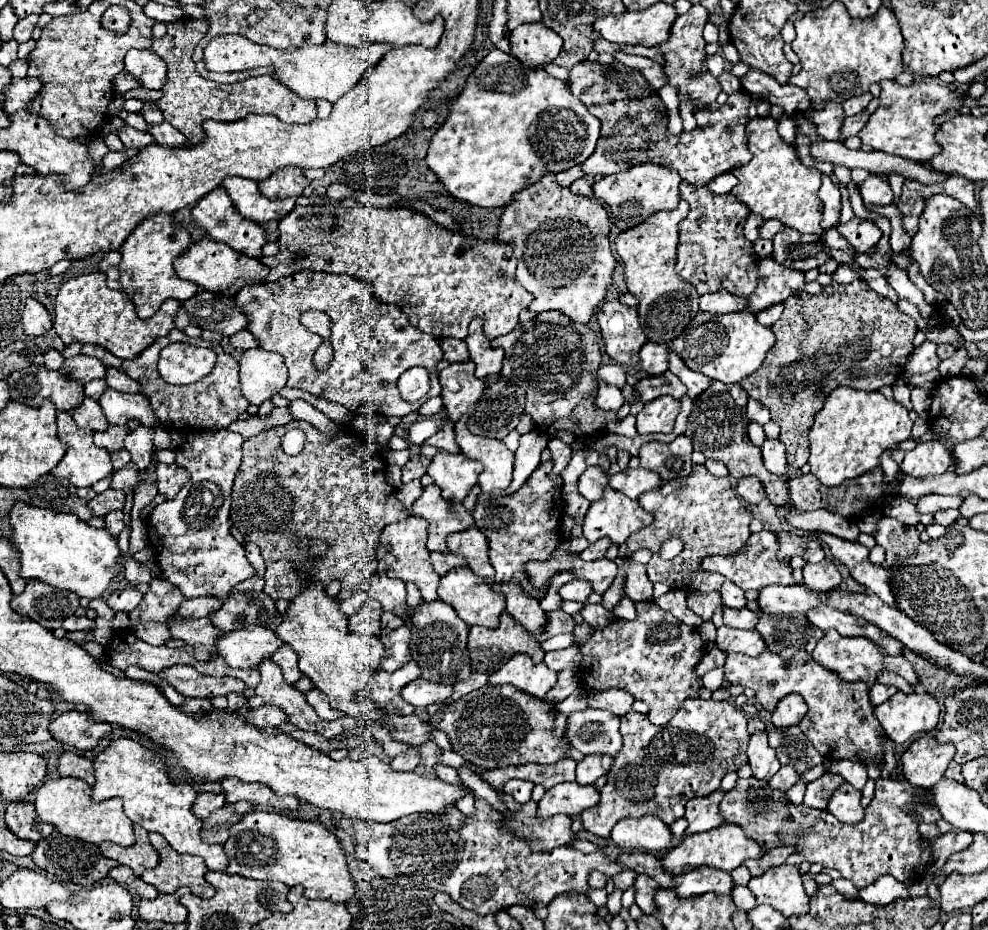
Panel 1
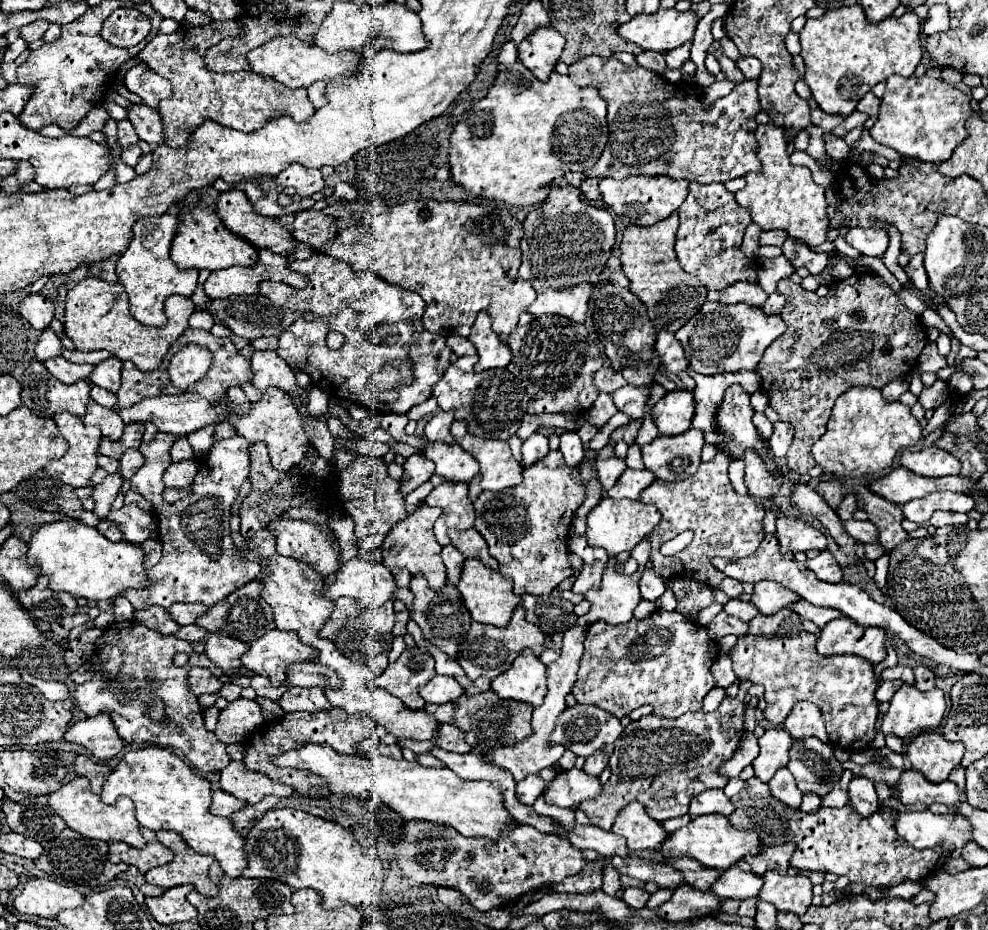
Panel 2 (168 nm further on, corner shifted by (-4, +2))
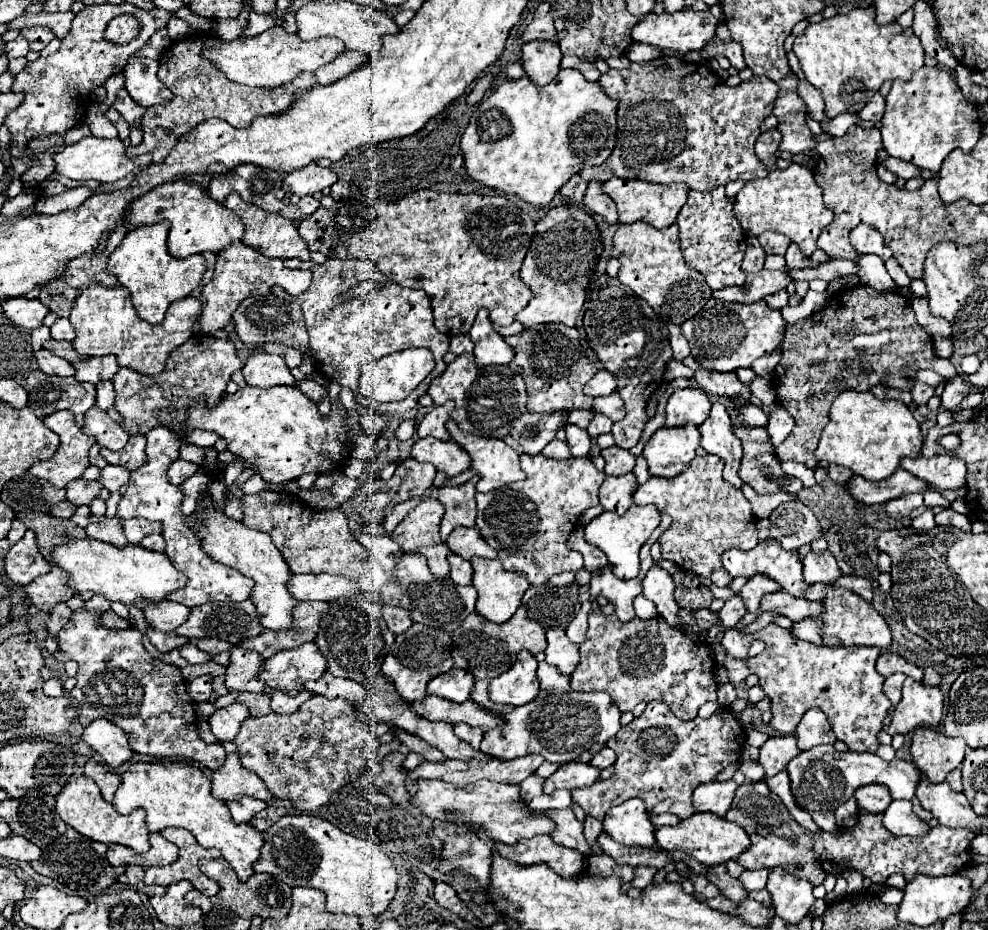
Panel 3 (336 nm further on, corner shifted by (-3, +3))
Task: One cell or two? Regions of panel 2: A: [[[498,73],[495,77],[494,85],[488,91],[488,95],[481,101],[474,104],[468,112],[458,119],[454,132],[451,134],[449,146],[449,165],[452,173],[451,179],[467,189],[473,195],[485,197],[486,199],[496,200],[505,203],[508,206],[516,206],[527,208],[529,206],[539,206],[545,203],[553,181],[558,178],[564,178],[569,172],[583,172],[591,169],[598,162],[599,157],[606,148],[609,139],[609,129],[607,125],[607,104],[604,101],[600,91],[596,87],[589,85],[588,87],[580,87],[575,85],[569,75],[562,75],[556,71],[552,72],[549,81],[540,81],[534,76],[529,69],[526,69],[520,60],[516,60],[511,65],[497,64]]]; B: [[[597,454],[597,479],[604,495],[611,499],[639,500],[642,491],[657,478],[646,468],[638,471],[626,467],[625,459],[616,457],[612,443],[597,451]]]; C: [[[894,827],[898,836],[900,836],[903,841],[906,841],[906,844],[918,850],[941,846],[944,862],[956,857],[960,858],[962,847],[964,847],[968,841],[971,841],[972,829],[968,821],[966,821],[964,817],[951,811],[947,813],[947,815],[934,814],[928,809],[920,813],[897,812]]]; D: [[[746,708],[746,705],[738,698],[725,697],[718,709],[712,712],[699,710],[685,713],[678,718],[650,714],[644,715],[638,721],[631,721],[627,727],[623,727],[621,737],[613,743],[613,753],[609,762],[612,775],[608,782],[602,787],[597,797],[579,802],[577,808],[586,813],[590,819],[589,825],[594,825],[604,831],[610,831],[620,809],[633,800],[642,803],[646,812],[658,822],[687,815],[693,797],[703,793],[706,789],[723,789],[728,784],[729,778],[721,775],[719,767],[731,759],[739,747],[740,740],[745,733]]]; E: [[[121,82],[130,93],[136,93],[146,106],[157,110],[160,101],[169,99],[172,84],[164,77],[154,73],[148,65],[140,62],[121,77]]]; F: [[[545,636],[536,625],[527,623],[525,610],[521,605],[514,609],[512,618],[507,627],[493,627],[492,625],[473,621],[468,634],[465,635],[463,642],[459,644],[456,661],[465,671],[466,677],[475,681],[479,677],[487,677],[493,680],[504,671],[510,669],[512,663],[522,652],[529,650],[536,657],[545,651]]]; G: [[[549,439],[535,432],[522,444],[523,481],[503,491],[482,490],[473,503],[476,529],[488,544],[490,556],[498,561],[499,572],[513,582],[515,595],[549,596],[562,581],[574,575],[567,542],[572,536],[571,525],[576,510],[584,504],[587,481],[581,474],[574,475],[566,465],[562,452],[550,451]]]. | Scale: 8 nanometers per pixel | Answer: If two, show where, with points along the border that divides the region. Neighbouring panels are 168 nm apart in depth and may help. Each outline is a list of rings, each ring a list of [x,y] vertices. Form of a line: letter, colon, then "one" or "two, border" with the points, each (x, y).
A: one
B: two, border (629, 468), (626, 468), (614, 484), (604, 492)
C: one
D: one
E: one
F: one
G: two, border (550, 451), (535, 463), (527, 464), (524, 467)

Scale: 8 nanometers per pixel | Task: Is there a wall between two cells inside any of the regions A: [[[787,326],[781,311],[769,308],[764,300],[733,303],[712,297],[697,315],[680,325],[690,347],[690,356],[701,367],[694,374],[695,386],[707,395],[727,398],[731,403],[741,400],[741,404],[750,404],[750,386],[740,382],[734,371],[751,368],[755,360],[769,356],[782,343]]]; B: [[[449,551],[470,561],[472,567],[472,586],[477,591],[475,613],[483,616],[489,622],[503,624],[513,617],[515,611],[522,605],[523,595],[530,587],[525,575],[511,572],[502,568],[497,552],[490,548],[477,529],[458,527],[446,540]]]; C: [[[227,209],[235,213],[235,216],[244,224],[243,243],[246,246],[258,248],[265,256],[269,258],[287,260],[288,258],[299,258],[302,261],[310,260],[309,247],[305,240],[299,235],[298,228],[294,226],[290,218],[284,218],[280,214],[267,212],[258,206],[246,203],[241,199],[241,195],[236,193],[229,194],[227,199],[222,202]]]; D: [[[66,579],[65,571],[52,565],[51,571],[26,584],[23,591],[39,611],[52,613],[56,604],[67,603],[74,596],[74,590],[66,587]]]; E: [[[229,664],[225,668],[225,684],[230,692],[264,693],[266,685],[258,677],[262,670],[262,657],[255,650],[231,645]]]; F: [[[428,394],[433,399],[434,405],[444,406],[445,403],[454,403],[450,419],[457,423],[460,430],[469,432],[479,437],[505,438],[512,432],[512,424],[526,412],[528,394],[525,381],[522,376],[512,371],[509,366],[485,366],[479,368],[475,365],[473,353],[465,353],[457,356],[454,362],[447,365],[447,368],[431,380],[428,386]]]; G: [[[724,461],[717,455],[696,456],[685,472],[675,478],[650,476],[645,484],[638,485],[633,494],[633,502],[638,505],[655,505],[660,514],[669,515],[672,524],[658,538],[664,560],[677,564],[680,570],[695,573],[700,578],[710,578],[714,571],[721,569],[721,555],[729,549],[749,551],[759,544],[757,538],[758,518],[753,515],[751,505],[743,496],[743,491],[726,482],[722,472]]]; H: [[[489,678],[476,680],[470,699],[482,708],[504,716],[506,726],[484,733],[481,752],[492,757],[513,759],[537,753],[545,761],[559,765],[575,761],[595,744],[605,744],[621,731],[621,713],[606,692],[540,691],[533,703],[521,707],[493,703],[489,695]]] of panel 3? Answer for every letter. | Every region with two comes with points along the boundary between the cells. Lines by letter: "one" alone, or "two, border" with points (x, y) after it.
A: two, border (701, 369), (717, 371), (733, 372)
B: two, border (495, 559), (474, 556), (470, 561)
C: one
D: one
E: one
F: one
G: one
H: one

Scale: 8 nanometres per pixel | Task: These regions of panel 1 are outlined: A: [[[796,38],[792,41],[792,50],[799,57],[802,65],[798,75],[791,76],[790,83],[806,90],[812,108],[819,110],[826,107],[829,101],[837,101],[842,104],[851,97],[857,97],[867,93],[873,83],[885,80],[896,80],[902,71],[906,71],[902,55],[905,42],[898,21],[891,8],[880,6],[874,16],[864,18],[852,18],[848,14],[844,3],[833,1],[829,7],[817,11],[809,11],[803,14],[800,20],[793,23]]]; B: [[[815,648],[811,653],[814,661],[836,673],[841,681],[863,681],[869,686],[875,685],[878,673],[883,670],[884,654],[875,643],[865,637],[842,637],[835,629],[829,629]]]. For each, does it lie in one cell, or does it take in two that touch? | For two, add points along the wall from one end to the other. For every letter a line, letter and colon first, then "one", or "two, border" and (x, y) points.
A: one
B: one

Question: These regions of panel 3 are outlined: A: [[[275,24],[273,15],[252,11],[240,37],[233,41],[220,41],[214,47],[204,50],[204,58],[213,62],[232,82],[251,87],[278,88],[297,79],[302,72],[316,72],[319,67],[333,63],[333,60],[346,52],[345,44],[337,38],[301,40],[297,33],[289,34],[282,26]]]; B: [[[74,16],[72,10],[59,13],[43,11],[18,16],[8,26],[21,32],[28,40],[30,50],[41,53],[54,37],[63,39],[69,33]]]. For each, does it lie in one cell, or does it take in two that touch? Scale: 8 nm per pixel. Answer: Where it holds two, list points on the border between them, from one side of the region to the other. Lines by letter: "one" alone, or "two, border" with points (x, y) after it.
A: two, border (275, 25), (250, 37), (239, 37)
B: two, border (20, 31), (25, 26), (45, 25), (55, 36)

